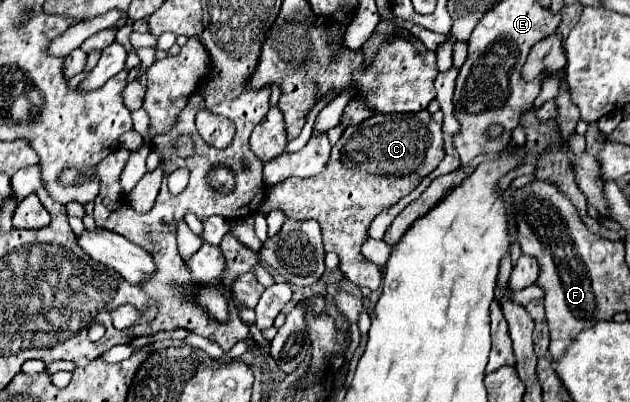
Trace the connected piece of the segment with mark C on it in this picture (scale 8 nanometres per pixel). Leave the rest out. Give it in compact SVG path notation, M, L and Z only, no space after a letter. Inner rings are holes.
M428 110L414 114L376 114L374 118L344 130L342 138L334 144L322 174L316 174L314 178L286 178L286 182L272 186L260 204L258 214L282 208L288 218L316 220L320 224L325 251L338 254L340 270L346 278L358 286L378 290L382 280L380 270L360 254L368 224L384 208L410 194L420 180L438 166L442 156L442 126L430 118Z

